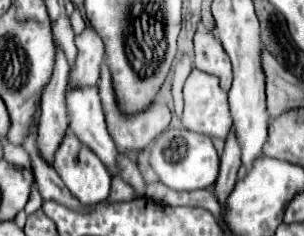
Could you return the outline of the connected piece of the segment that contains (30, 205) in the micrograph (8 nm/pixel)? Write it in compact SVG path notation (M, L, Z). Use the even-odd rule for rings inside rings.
M36 183L32 185L32 193L30 193L30 201L26 203L26 207L24 207L24 211L30 215L30 213L34 213L34 211L38 211L40 207L42 207L42 197L40 197L40 191L38 191L38 187L36 187Z

